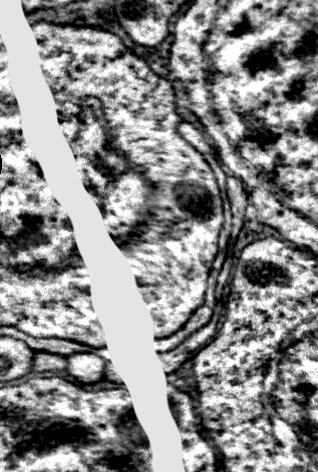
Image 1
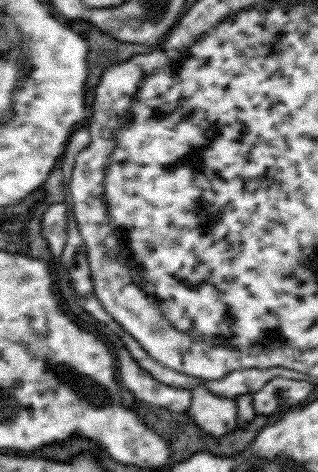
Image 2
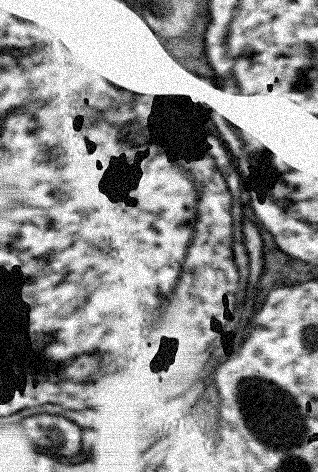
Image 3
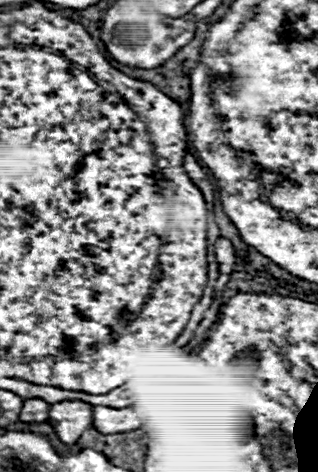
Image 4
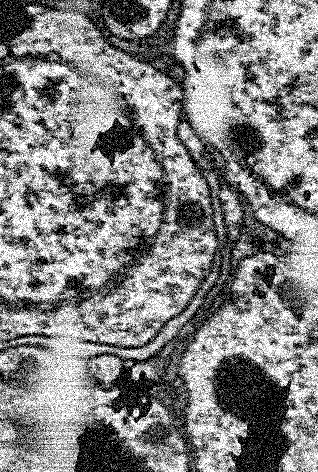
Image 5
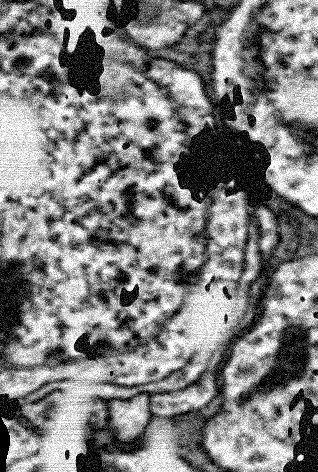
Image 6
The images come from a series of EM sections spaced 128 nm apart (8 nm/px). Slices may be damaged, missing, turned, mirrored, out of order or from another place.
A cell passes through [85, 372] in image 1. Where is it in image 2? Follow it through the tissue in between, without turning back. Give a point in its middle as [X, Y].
[219, 418]

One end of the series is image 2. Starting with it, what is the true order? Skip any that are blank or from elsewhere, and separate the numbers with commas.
2, 6, 4, 3, 5, 1

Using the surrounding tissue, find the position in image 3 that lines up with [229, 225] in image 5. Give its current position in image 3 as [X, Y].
[243, 258]

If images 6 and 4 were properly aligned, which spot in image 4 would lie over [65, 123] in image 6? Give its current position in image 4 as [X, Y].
[44, 131]

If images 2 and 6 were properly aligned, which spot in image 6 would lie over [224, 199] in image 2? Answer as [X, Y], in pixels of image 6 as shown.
[102, 214]

